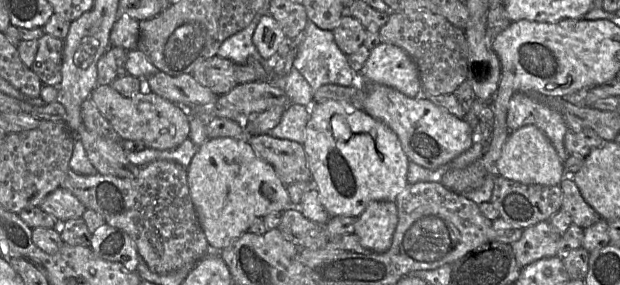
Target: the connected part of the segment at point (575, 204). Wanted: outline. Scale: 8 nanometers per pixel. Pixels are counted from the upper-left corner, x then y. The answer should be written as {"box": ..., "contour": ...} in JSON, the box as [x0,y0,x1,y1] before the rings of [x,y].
{"box":[559,175,601,229],"contour":[[[565,175],[559,184],[563,192],[562,208],[574,224],[585,229],[601,219],[601,216],[585,201],[570,175]]]}

